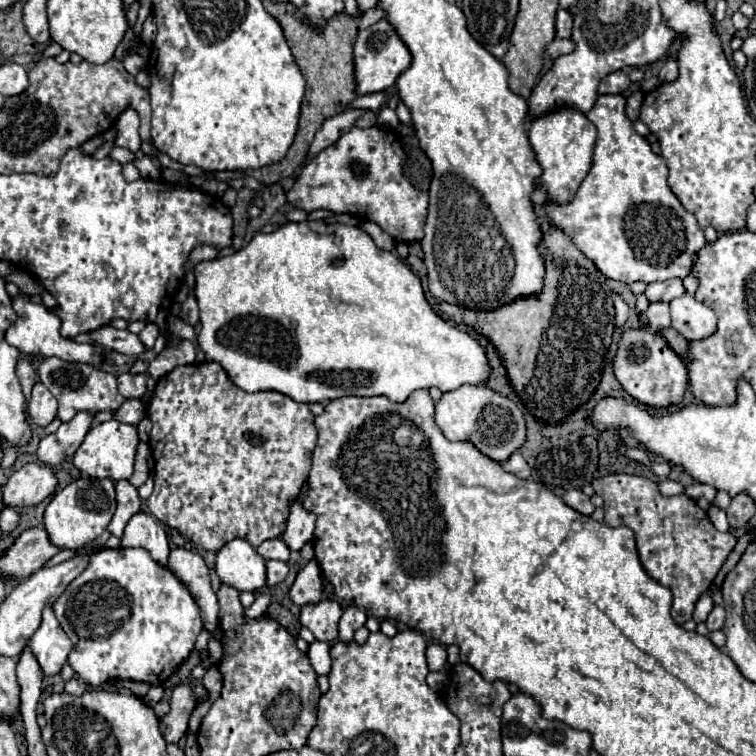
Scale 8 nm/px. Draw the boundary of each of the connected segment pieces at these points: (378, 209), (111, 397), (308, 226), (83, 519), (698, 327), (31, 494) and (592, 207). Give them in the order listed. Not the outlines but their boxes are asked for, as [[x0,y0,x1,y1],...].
[[287,126,427,244],[37,358,125,422],[193,220,491,402],[45,478,115,550],[669,294,717,340],[1,464,55,506],[545,96,705,282]]

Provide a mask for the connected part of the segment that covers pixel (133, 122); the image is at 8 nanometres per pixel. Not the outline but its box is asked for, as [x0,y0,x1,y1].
[115,108,141,152]

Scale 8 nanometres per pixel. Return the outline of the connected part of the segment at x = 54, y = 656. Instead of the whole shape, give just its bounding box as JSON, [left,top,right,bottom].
[29,604,73,676]

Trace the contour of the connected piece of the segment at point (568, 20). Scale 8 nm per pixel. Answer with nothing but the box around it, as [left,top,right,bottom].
[557,10,573,38]

